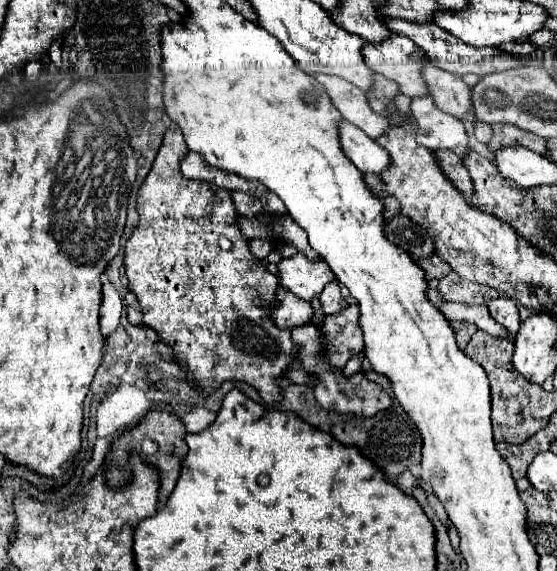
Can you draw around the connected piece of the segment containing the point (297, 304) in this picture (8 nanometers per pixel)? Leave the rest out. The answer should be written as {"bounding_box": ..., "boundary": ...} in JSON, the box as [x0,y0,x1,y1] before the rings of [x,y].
{"bounding_box":[271,287,313,329],"boundary":[[[281,287],[277,289],[277,297],[279,297],[279,305],[273,307],[273,311],[271,311],[271,319],[275,321],[277,327],[289,329],[291,325],[301,327],[301,325],[309,323],[309,319],[313,315],[313,309],[307,301],[287,293]]]}

